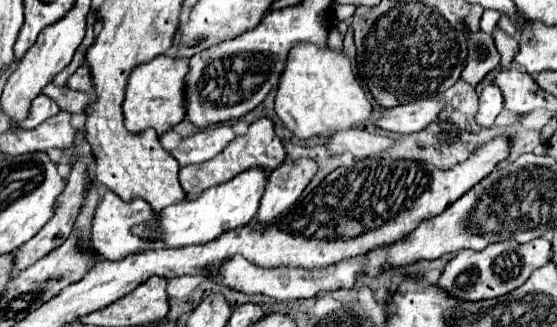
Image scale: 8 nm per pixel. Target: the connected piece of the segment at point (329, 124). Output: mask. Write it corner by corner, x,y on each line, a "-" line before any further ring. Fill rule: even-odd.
300,43
290,51
286,69
280,77
278,83
278,93
276,93
276,103
274,111
282,119
282,123
298,137
298,139
312,139
312,137
330,137
338,131
346,131
358,123
366,123
372,117
372,103
364,89
360,87
358,79
352,73
352,65
344,53
332,51
332,49
320,49
310,43

